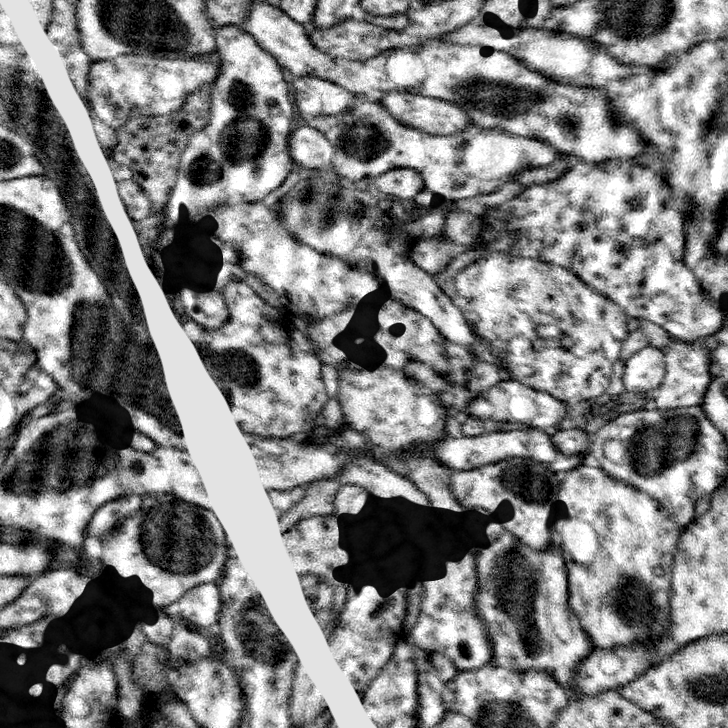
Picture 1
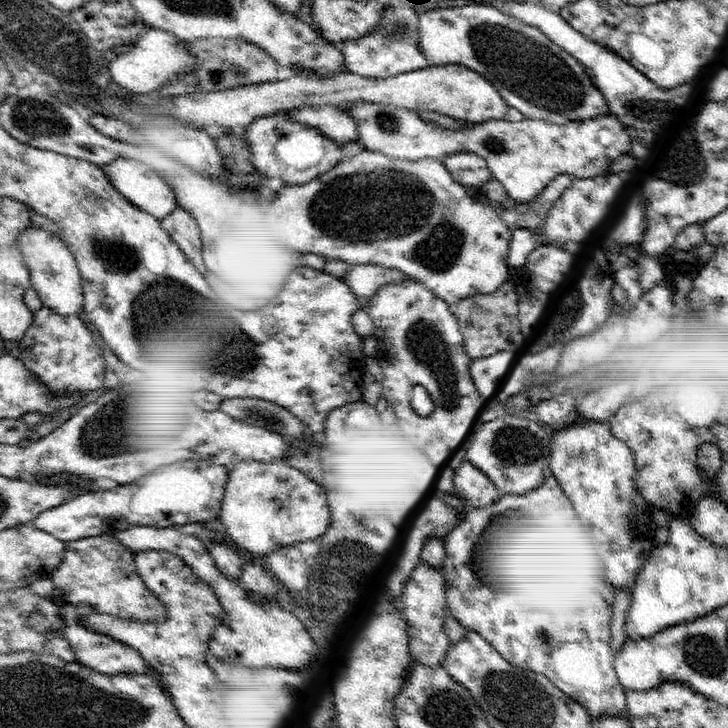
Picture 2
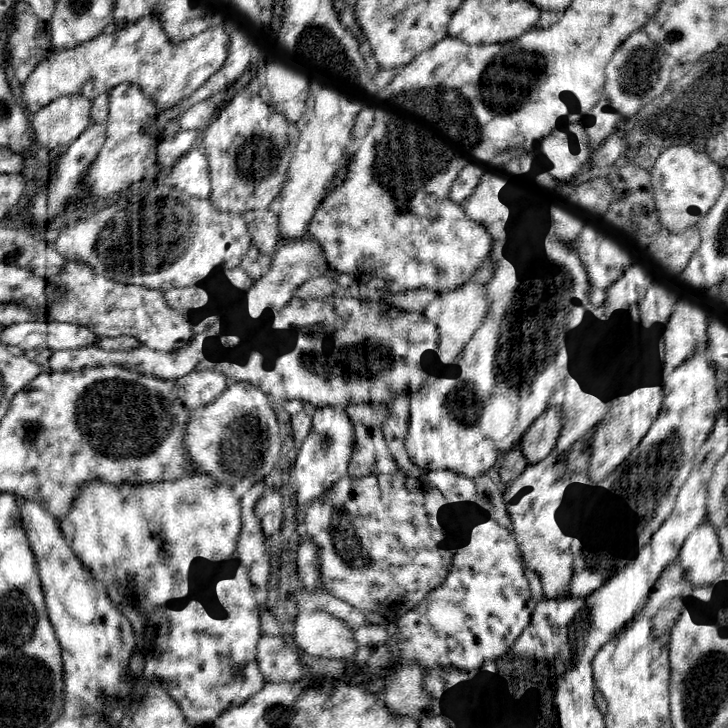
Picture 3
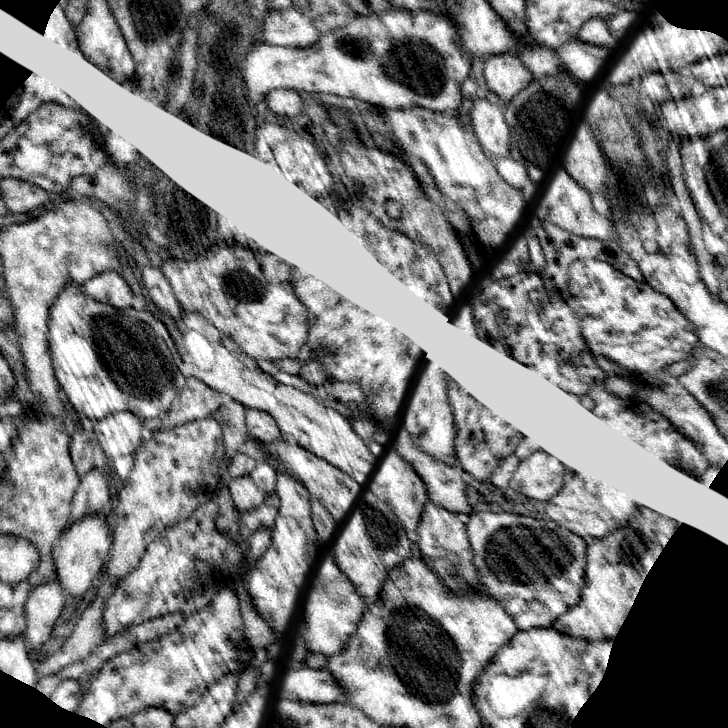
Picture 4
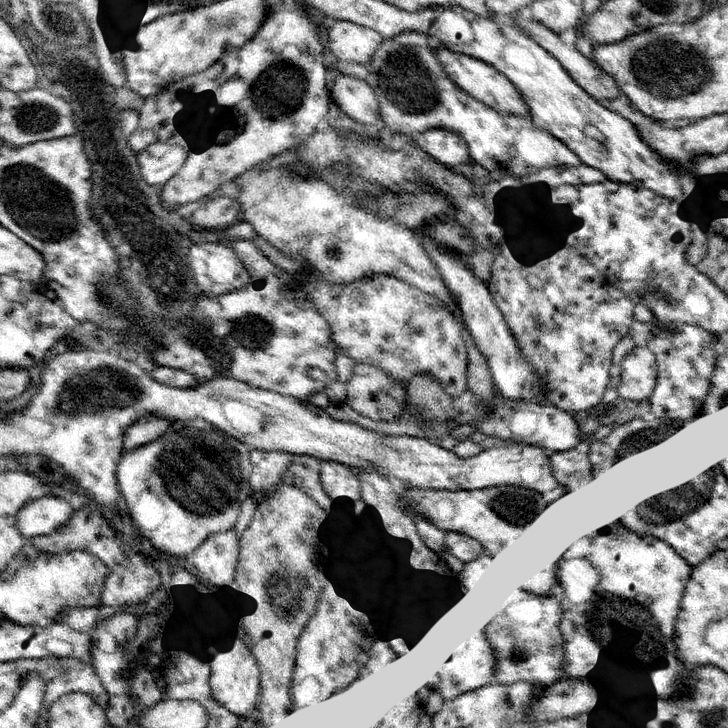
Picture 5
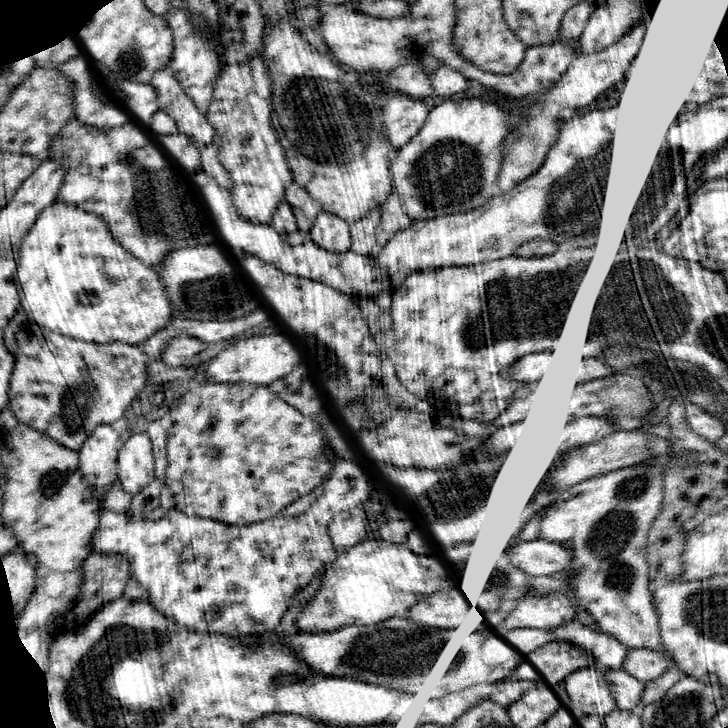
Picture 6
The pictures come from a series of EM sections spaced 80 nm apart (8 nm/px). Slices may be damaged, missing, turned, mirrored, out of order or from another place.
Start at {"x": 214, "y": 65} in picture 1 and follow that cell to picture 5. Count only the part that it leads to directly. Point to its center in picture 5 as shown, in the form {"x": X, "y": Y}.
{"x": 167, "y": 50}

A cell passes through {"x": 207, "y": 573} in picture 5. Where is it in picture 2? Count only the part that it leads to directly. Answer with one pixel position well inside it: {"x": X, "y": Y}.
{"x": 292, "y": 565}

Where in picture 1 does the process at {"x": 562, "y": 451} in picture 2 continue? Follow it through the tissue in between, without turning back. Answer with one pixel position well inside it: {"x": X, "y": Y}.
{"x": 617, "y": 549}

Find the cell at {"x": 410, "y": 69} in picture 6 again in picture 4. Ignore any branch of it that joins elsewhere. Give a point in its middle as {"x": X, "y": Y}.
{"x": 95, "y": 492}

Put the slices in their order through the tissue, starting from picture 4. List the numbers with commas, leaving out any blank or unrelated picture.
4, 5, 1, 6, 3, 2

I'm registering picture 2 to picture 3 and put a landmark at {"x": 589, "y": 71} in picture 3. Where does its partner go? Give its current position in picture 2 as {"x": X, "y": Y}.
{"x": 61, "y": 168}

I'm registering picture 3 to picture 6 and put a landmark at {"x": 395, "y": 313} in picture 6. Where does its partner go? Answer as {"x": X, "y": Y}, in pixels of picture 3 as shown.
{"x": 337, "y": 265}

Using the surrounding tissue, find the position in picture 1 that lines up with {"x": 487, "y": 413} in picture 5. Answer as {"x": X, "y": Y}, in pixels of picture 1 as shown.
{"x": 484, "y": 397}

